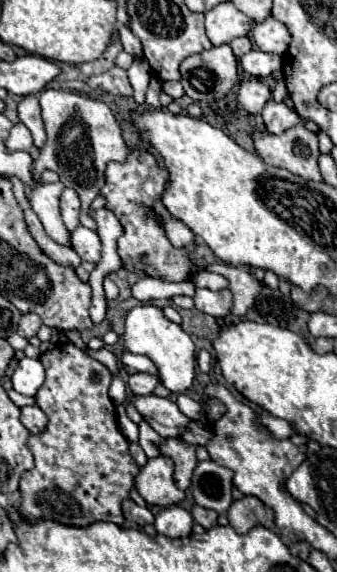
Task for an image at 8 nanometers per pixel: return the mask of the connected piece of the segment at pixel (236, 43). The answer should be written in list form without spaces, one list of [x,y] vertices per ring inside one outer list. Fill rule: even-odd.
[[[237,37],[237,39],[233,39],[229,45],[233,47],[233,53],[235,53],[237,57],[241,57],[241,55],[245,55],[247,51],[251,51],[251,49],[253,49],[253,45],[251,45],[251,39],[249,39],[249,37]]]

